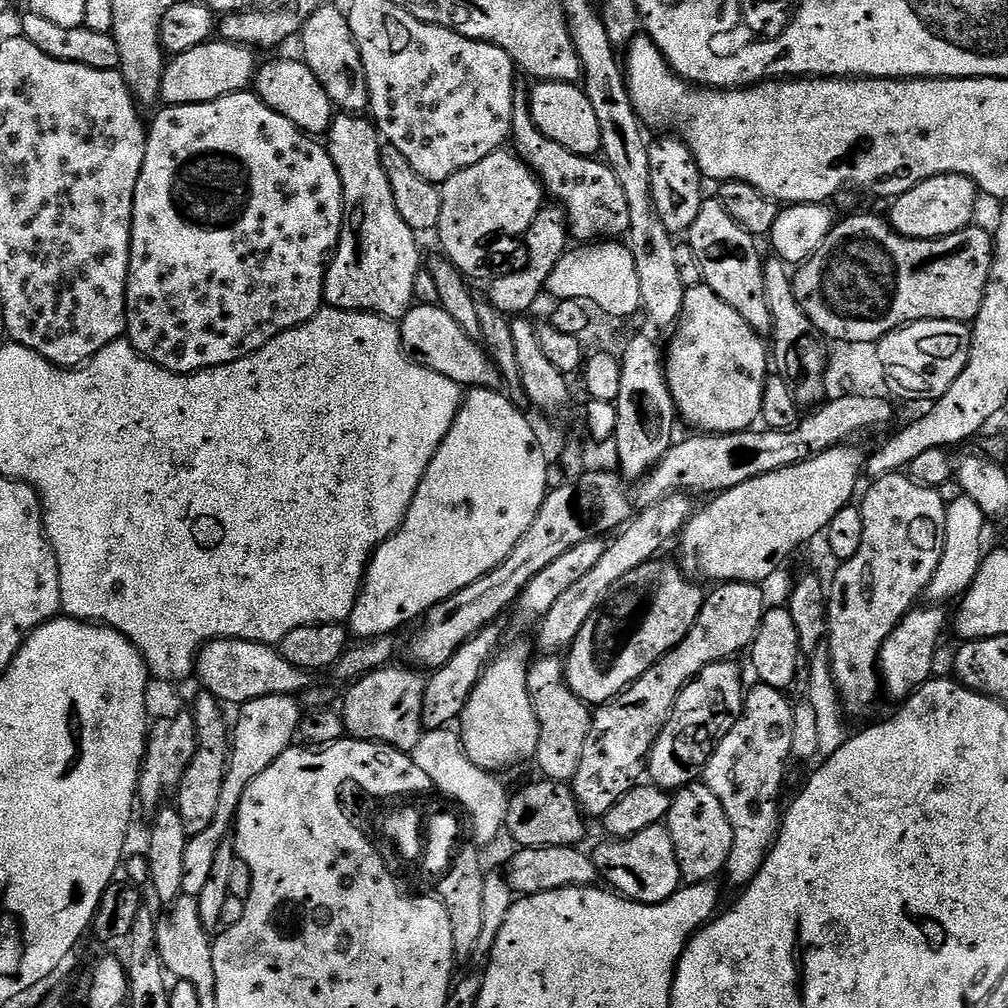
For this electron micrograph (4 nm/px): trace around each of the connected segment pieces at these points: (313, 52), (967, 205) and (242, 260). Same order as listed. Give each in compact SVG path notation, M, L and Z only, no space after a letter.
M329 6L318 10L307 22L298 37L298 43L304 47L302 59L308 68L322 82L322 90L332 100L333 105L344 114L364 114L369 111L368 103L370 102L370 86L366 82L366 70L362 66L362 54L358 54L358 46L352 37L352 31L348 25L347 15L340 12L335 6Z
M946 174L945 176L932 176L914 186L910 191L895 197L890 215L890 223L901 236L908 236L911 240L937 240L943 236L949 236L955 232L961 232L969 227L975 218L975 202L978 189L973 180L958 174Z
M255 91L231 92L229 96L218 98L214 102L205 104L173 104L161 107L156 121L148 128L148 145L146 146L146 158L142 162L142 174L138 178L138 186L134 194L134 206L132 207L132 241L130 242L130 266L128 267L128 293L126 294L126 306L124 311L128 314L128 326L126 339L136 347L140 355L148 360L153 360L159 368L168 372L177 372L180 376L190 376L194 372L204 372L208 368L217 368L223 364L229 364L235 360L241 360L249 356L251 352L257 352L264 348L278 334L282 334L291 328L299 328L300 325L311 320L324 304L324 277L328 271L328 265L335 253L336 245L340 243L340 231L344 225L344 195L342 194L342 182L338 178L338 170L330 158L327 147L319 139L313 138L307 132L302 131L294 122L287 120L282 114L275 112L273 108L267 108Z

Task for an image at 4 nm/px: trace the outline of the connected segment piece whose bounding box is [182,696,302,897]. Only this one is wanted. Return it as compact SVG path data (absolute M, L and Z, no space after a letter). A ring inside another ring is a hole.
M263 696L239 705L240 717L236 720L236 729L233 727L230 732L230 751L226 757L222 795L218 798L218 814L214 814L214 822L205 832L188 838L182 873L183 895L198 897L202 894L214 866L217 848L223 843L226 828L237 819L242 794L253 778L262 774L270 762L274 762L274 758L293 747L302 721L302 713L294 701L292 696Z

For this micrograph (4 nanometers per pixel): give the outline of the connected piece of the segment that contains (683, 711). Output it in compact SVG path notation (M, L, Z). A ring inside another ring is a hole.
M732 658L708 663L698 675L679 689L676 702L668 713L668 721L664 724L656 745L652 747L650 757L651 763L656 763L664 775L658 780L661 789L675 790L693 783L703 773L708 761L709 745L713 743L711 734L704 731L719 716L731 717L743 709L746 683L740 677L740 668L736 663Z

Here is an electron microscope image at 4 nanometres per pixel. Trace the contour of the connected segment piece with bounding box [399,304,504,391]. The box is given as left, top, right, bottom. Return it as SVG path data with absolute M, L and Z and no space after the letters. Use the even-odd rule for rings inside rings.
M413 305L400 322L399 329L403 350L416 364L450 378L462 388L482 387L490 391L502 388L503 376L489 359L488 353L473 337L466 335L458 322L441 306Z

